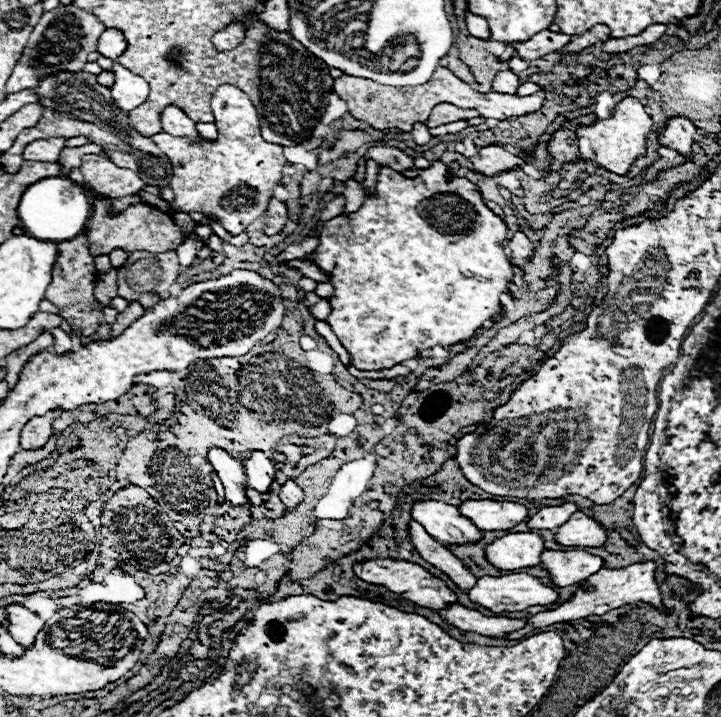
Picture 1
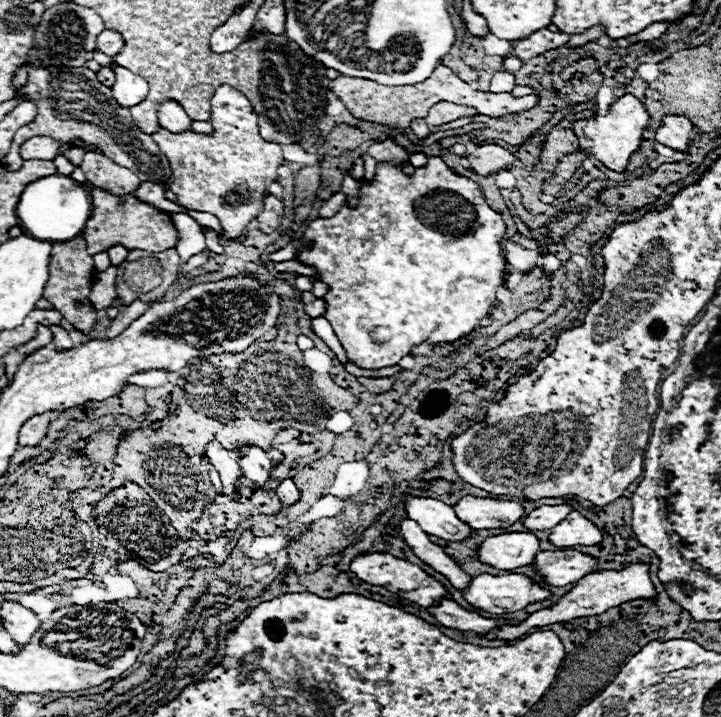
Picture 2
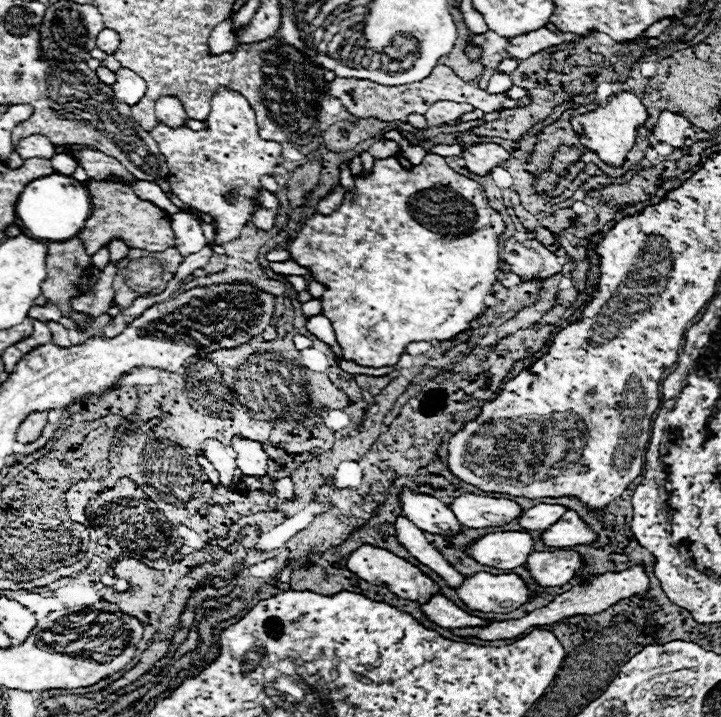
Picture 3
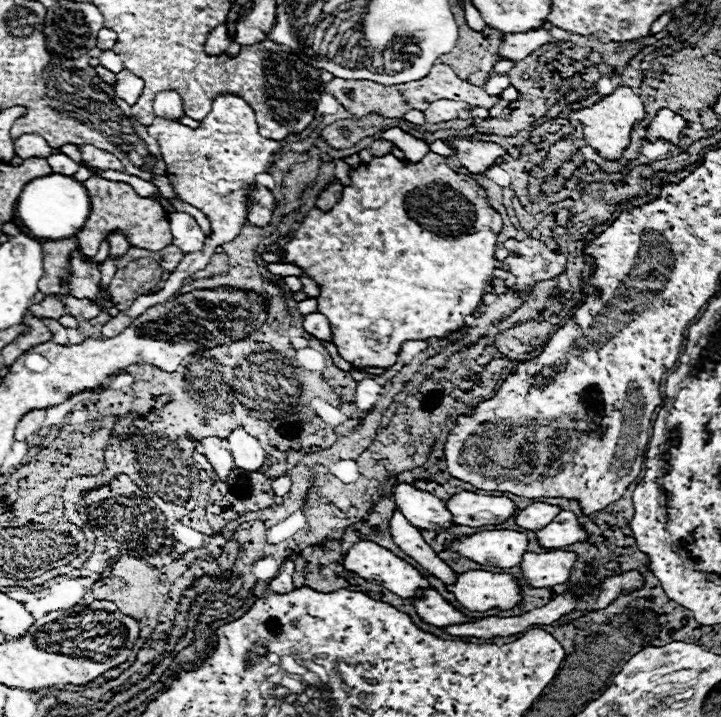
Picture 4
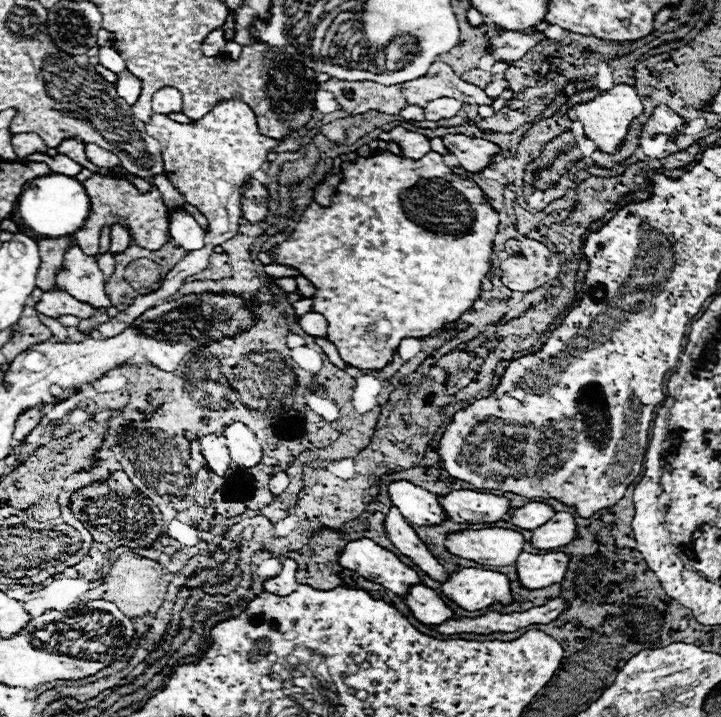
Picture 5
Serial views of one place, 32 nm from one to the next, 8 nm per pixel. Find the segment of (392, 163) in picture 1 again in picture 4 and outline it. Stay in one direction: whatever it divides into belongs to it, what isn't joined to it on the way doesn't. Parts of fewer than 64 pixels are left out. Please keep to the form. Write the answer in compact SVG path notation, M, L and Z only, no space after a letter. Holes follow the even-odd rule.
M376 140L370 144L370 152L372 156L386 156L386 154L392 154L392 148L394 148L394 142L388 142L388 140Z

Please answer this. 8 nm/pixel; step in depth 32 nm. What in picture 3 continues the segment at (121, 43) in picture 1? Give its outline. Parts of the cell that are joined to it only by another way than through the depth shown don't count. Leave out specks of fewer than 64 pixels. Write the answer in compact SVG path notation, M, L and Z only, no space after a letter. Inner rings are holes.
M104 28L100 34L98 34L98 48L106 54L114 54L120 46L120 36L114 32L114 30L108 30Z

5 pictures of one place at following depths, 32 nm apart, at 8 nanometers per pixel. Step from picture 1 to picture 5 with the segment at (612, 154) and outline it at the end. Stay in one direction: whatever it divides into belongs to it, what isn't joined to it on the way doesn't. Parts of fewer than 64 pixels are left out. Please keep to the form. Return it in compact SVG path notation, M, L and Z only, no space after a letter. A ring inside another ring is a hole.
M618 84L610 92L596 96L592 102L578 104L578 106L570 108L568 118L572 122L580 120L584 124L584 136L588 140L592 140L598 150L602 150L606 154L614 154L618 150L618 146L624 142L628 128L630 128L630 122L636 116L640 116L642 112L644 112L644 108L642 108L642 102L640 102L638 94L634 92L634 88L628 84Z

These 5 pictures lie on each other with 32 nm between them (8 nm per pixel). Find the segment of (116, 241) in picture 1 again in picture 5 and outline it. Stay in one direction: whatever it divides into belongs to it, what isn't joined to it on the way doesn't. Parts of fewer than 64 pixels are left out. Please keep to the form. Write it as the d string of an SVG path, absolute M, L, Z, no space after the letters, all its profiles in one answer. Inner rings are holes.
M98 174L88 178L84 184L86 184L86 192L90 196L90 216L86 218L86 224L74 234L74 238L78 240L80 248L86 254L90 254L90 256L98 254L98 242L100 242L102 226L108 226L108 228L112 228L114 224L126 226L130 230L130 238L134 240L134 244L138 244L142 248L148 248L148 250L158 250L170 240L168 210L166 210L162 198L156 196L154 184L152 184L152 190L148 194L140 194L126 180L102 178Z

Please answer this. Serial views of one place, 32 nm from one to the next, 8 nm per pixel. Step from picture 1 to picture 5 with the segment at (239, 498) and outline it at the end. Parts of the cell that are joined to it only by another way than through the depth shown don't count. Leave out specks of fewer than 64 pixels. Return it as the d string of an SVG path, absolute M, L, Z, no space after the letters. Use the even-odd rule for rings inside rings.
M202 436L200 446L202 446L202 454L204 454L206 462L210 464L210 468L218 476L226 476L226 470L230 468L232 458L228 454L224 438L220 438L220 436Z

